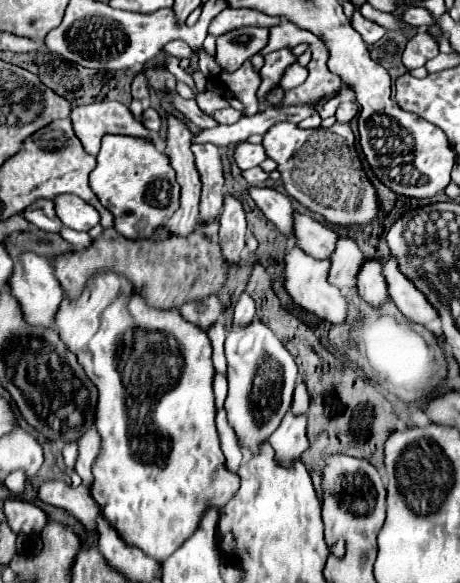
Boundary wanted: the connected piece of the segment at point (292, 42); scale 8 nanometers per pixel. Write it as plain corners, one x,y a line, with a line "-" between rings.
283,21
281,25
276,25
269,28
269,41
267,45
259,52
259,54
265,56
275,49
293,48
299,43
309,43
311,47
319,45
319,37
315,37
311,31
305,31
289,21

